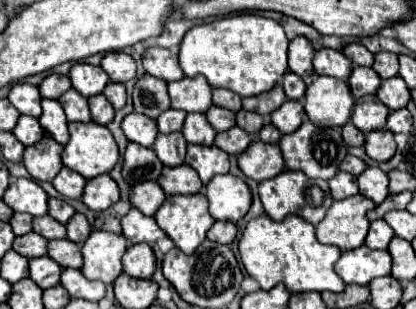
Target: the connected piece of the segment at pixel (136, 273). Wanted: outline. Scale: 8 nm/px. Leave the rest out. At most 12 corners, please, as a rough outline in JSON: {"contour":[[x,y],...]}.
{"contour":[[133,244],[123,254],[125,272],[151,278],[155,254],[149,244]]}

